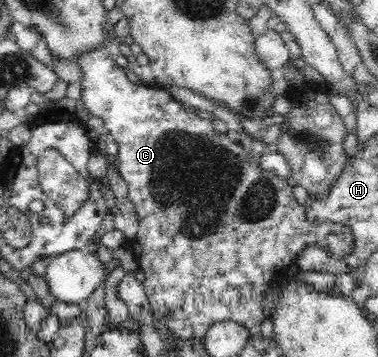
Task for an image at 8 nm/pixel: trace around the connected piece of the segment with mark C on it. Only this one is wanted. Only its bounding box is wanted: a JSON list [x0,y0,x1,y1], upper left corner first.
[73,47,354,338]

